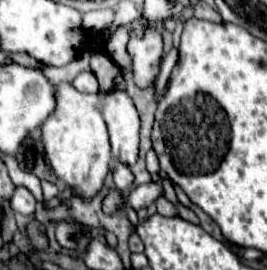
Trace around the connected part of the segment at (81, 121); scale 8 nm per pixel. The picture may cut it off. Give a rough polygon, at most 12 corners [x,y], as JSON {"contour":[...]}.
{"contour":[[56,87],[46,157],[82,201],[112,161],[98,95]]}

